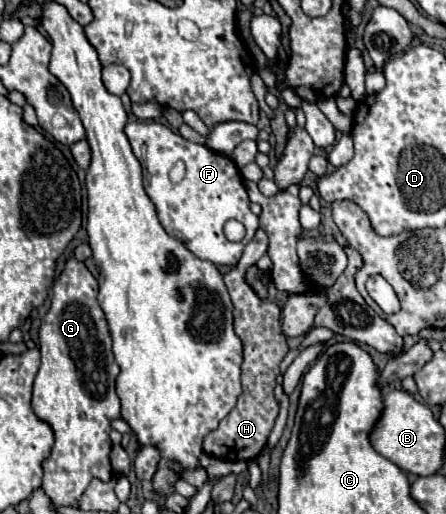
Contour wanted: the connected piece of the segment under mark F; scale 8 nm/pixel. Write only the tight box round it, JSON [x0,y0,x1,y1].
[125,121,259,265]

